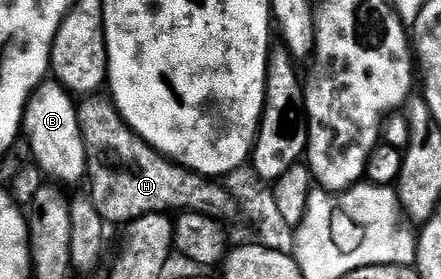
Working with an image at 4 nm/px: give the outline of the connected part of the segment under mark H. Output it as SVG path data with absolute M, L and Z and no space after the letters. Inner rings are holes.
M87 96L78 103L80 130L83 133L87 146L87 174L89 175L89 191L94 200L97 212L107 224L123 222L130 224L141 216L150 214L167 214L174 212L188 212L204 214L207 217L228 220L231 217L237 202L225 185L201 174L194 174L186 170L179 163L163 157L158 150L154 150L144 138L140 138L134 130L128 127L127 121L119 115L114 101L110 97Z

